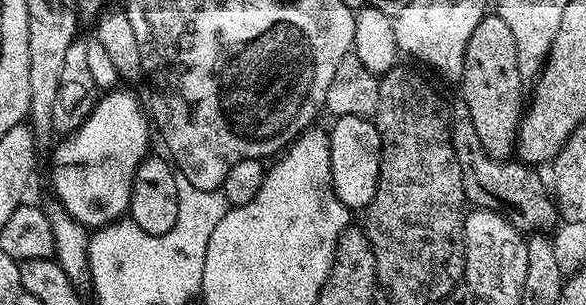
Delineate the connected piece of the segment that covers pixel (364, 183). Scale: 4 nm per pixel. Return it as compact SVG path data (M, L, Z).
M343 116L334 121L328 133L331 148L333 191L339 201L351 212L361 212L369 207L379 184L381 167L381 137L376 121L363 116Z

